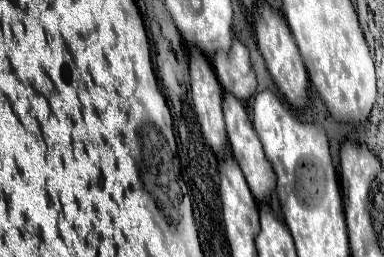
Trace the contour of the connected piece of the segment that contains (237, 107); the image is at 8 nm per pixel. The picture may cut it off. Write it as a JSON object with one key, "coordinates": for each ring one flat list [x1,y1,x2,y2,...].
{"coordinates":[[224,95,224,119,226,119,226,131,228,131,228,141,230,141,230,147,232,147,232,155,234,159,238,161,248,185,250,185,250,191,252,195,258,199,258,201,264,201,270,197,270,193,274,191,276,187,276,177,274,177,274,171,264,155,264,149,262,149,262,143,252,127,252,121,248,119,248,113,246,113,246,107,244,103,240,103,240,99,236,99,234,95]]}

